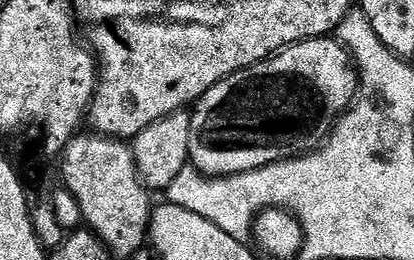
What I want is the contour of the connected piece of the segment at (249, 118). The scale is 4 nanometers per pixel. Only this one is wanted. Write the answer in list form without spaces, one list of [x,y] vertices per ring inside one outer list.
[[[332,36],[300,41],[265,61],[258,61],[249,69],[215,83],[215,87],[208,89],[196,102],[191,113],[189,159],[192,168],[210,179],[233,177],[237,173],[261,169],[264,165],[300,157],[321,148],[337,120],[357,97],[358,84],[359,70],[353,64],[353,56]]]

